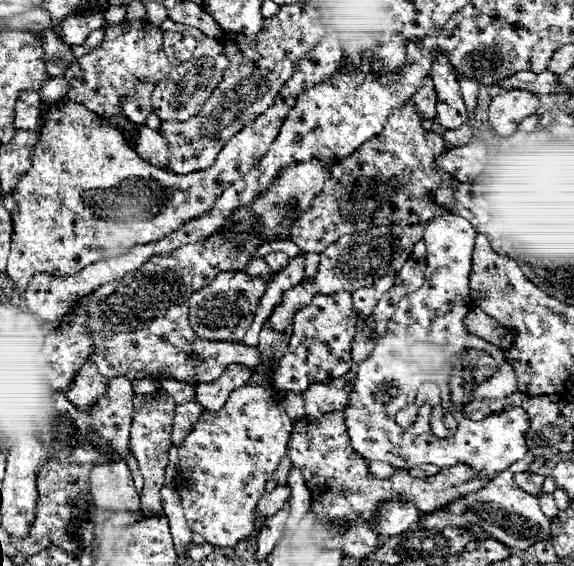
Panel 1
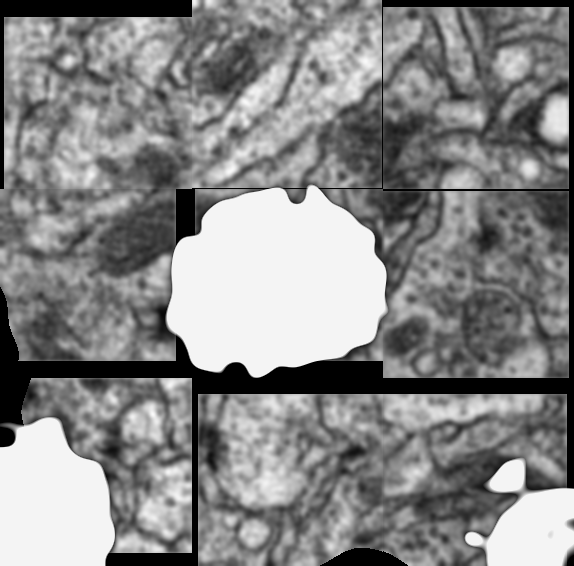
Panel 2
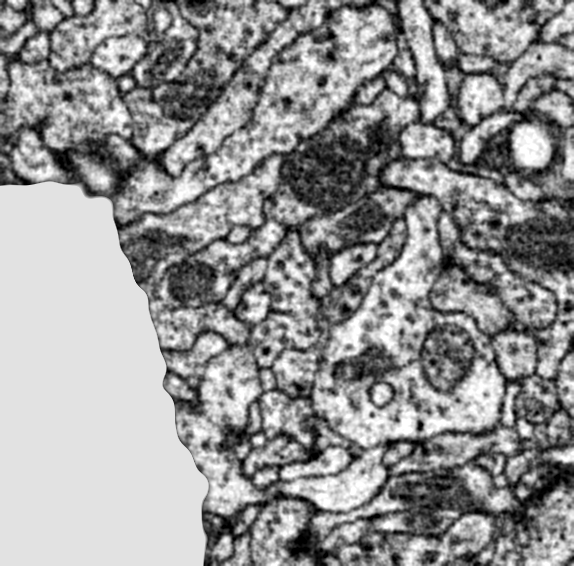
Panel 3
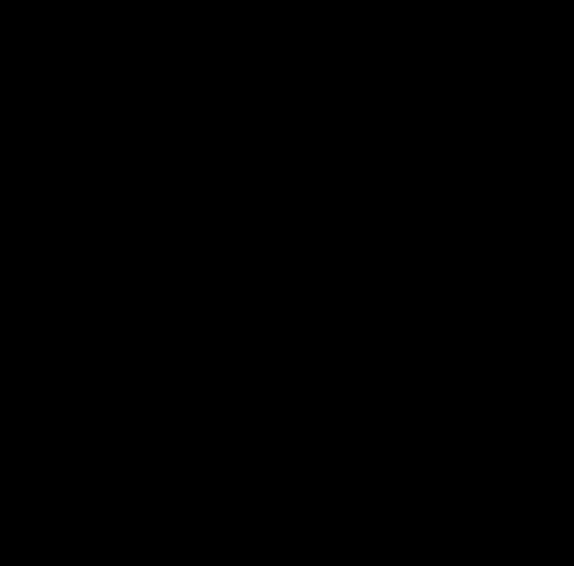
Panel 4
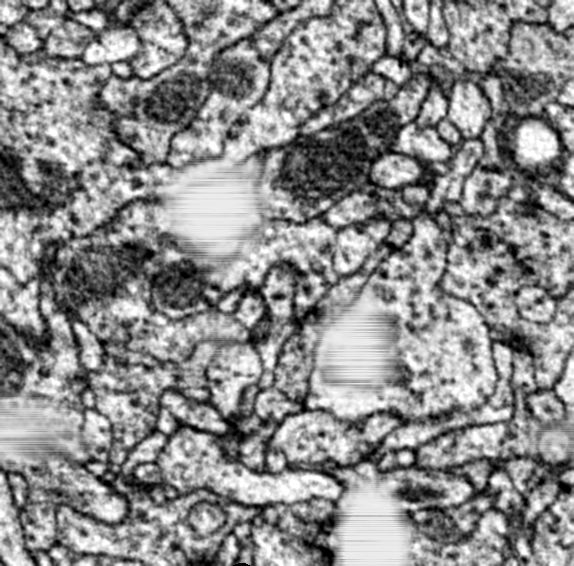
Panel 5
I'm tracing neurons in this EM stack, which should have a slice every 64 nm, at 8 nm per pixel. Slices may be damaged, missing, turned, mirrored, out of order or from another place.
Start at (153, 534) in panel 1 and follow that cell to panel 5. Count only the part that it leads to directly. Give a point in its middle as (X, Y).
(55, 481)

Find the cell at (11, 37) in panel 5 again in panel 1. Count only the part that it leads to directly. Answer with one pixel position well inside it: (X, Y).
(55, 90)

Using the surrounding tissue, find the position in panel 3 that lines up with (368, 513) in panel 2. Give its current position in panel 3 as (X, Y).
(304, 524)

